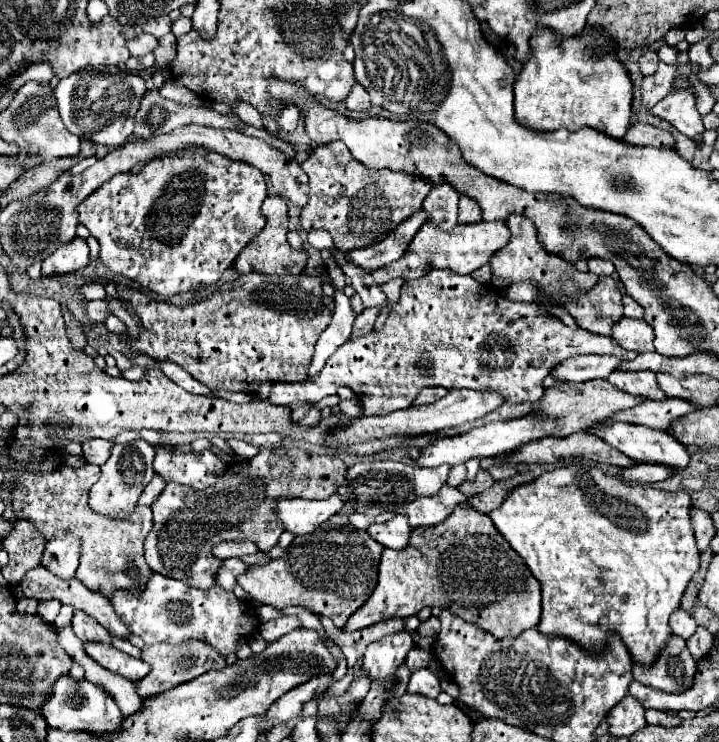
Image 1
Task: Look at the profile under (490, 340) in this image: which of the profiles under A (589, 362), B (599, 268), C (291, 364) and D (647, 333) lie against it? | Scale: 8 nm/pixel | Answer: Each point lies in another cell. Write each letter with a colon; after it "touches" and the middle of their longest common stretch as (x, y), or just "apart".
A: touches (585, 354)
B: apart
C: touches (290, 381)
D: touches (621, 345)

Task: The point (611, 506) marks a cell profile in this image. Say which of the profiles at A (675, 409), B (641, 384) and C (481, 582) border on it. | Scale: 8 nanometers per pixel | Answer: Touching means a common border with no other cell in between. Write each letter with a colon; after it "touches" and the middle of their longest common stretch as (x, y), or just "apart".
A: apart
B: apart
C: touches (523, 561)

